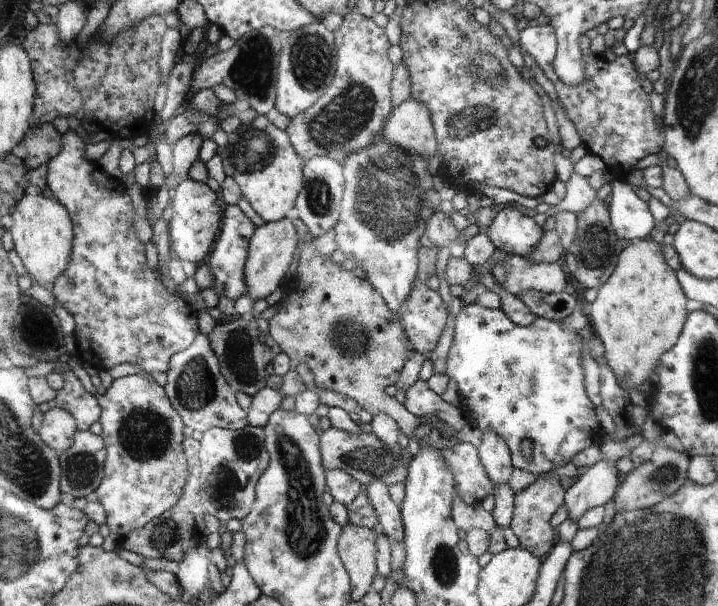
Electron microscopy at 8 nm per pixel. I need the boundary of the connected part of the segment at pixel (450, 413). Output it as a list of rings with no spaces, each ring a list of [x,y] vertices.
[[[415,380],[415,384],[411,384],[407,388],[403,406],[409,414],[413,414],[417,418],[427,416],[427,414],[437,416],[439,422],[445,424],[451,434],[457,434],[467,424],[471,426],[471,422],[465,418],[461,408],[453,408],[451,404],[443,402],[435,392],[431,392],[427,388],[427,382],[423,382],[423,380]]]

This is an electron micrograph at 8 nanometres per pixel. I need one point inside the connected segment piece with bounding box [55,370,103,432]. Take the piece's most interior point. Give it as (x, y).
(75, 398)

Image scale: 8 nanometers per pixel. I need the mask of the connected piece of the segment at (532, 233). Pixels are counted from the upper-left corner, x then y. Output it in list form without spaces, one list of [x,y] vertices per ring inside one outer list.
[[[499,206],[499,212],[487,228],[487,236],[497,250],[527,258],[539,244],[543,232],[529,216],[519,214],[511,206]]]

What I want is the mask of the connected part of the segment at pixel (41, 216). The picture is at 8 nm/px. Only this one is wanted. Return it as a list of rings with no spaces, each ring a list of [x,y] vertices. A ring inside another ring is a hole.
[[[39,192],[39,194],[25,194],[25,198],[19,204],[15,204],[11,218],[13,226],[9,232],[15,242],[15,252],[27,270],[27,276],[35,278],[37,284],[47,286],[47,290],[53,290],[57,278],[67,270],[73,258],[73,242],[75,242],[73,214],[63,202],[45,198]]]

